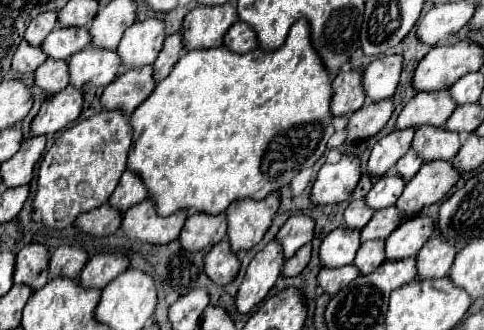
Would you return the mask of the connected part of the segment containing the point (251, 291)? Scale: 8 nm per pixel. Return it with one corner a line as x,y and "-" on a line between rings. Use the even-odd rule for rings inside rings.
276,239
268,241
266,247
256,253
246,269
246,275
236,295
236,307
240,313
250,313
260,301
264,301
264,297
282,273
282,263
284,253
282,245

